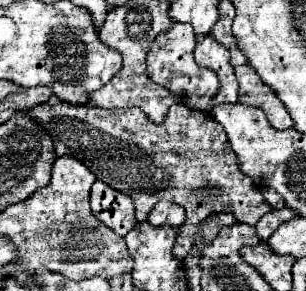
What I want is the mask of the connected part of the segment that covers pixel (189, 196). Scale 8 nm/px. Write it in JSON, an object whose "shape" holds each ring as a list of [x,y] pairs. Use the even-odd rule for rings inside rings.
{"shape":[[[56,98],[26,110],[26,114],[50,134],[56,156],[80,160],[98,180],[128,194],[136,204],[138,220],[146,220],[160,200],[172,200],[182,206],[186,220],[178,230],[172,250],[178,260],[186,258],[200,222],[210,214],[230,212],[238,222],[256,224],[272,210],[262,190],[240,172],[224,128],[210,114],[190,110],[186,104],[174,104],[162,124],[154,124],[136,106],[128,110],[104,110],[94,106],[68,106]]]}

